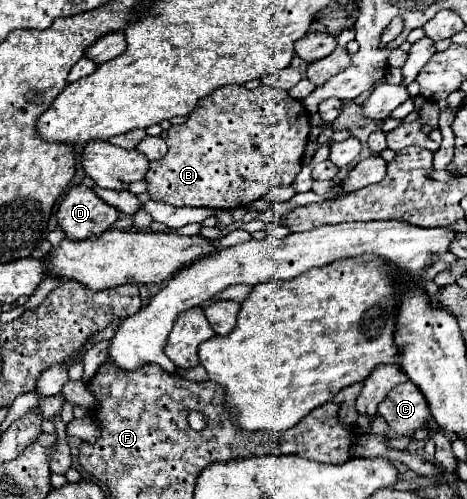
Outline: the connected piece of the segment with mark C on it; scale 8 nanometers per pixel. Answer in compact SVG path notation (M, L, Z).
M410 380L396 386L384 398L384 402L378 406L378 414L386 420L392 434L408 438L412 438L412 434L424 428L424 424L430 420L428 402Z

